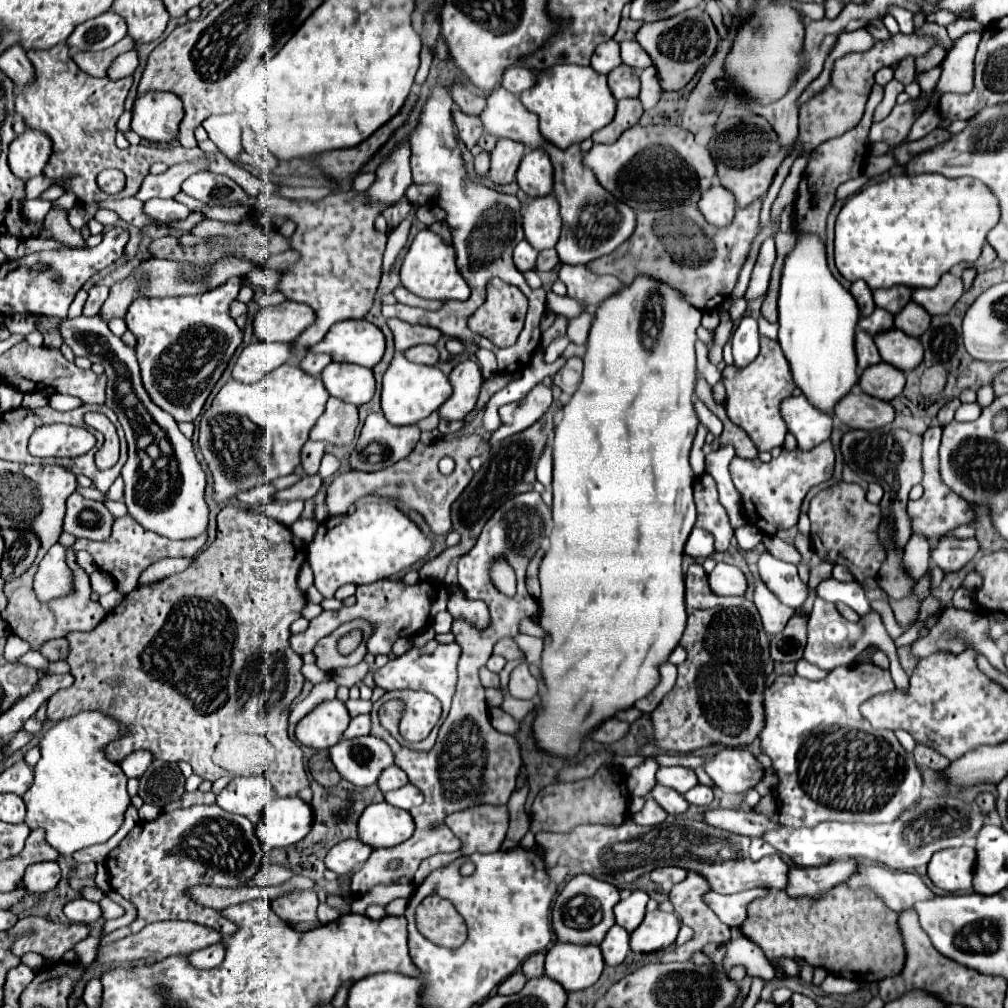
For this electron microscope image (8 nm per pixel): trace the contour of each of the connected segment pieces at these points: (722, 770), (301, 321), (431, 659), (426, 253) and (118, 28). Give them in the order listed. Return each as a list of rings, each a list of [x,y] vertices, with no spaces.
[[[722,749],[704,765],[704,771],[724,793],[746,793],[764,777],[764,767],[748,749]]]
[[[284,301],[280,305],[262,307],[254,317],[254,335],[260,341],[294,341],[308,325],[314,323],[314,311],[296,301]]]
[[[432,639],[430,643],[426,643],[424,647],[412,647],[410,651],[406,651],[402,657],[388,661],[384,667],[374,671],[374,683],[380,685],[386,691],[394,691],[394,689],[412,689],[412,691],[426,691],[432,693],[440,699],[442,705],[442,714],[440,720],[432,729],[428,737],[420,743],[412,743],[410,749],[412,751],[430,751],[430,747],[434,747],[436,743],[438,730],[446,719],[451,703],[456,691],[456,681],[458,681],[458,673],[456,673],[456,663],[460,659],[462,649],[458,647],[458,643],[448,643],[442,645],[436,639]]]
[[[422,229],[420,235],[414,237],[402,269],[400,269],[400,279],[402,285],[412,291],[418,297],[424,299],[440,299],[440,301],[448,301],[448,299],[458,299],[464,301],[470,297],[470,287],[466,285],[466,281],[462,279],[462,275],[456,269],[456,253],[454,247],[444,243],[444,239],[436,233],[432,233],[430,229]]]
[[[106,11],[82,23],[68,37],[68,45],[78,51],[104,51],[126,35],[126,21],[114,11]]]

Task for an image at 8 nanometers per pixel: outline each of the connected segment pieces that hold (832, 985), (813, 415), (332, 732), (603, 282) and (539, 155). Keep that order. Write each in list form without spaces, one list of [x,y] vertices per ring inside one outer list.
[[[828,975],[822,983],[820,983],[820,989],[830,995],[830,993],[852,993],[858,989],[858,985],[854,981],[846,981],[846,979],[840,979],[840,977],[834,977],[834,975]]]
[[[792,395],[780,403],[780,415],[796,437],[798,449],[812,449],[832,433],[832,417],[814,409],[804,395]]]
[[[332,699],[320,703],[312,713],[308,713],[296,725],[296,739],[312,749],[330,749],[342,739],[350,723],[348,709],[342,701]]]
[[[562,265],[558,277],[568,287],[568,297],[576,299],[582,309],[602,303],[610,295],[622,289],[622,283],[614,275],[594,275],[584,265]]]
[[[534,149],[528,151],[518,167],[518,185],[530,197],[544,197],[552,193],[552,163],[546,151]]]

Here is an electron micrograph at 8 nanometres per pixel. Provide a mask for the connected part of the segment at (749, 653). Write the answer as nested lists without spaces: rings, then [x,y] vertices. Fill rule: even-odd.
[[[692,563],[686,573],[686,611],[688,625],[680,645],[688,651],[688,659],[678,665],[678,681],[674,691],[668,693],[652,713],[656,743],[666,751],[678,753],[690,753],[714,743],[724,747],[750,745],[764,727],[762,693],[766,689],[766,677],[774,667],[768,651],[770,637],[762,627],[758,609],[746,597],[720,597],[712,593],[706,571],[702,565]]]

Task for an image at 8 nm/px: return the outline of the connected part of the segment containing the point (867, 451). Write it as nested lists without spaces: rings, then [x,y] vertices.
[[[850,429],[842,437],[842,455],[844,461],[850,465],[854,473],[858,473],[864,481],[874,481],[884,487],[884,499],[880,501],[882,507],[882,523],[878,529],[880,541],[888,553],[882,569],[878,573],[878,585],[892,597],[902,599],[908,597],[914,589],[914,579],[904,573],[902,567],[902,549],[910,539],[910,519],[906,515],[908,493],[914,485],[922,481],[922,435],[912,435],[906,429],[874,429],[874,431],[856,431]]]

